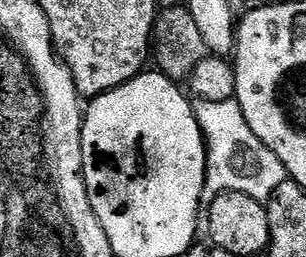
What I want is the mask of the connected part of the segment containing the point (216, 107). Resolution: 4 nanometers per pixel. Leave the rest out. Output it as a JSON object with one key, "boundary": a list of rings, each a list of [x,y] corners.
{"boundary":[[[198,99],[194,103],[194,116],[206,138],[206,184],[198,210],[199,220],[209,220],[211,201],[225,191],[243,191],[253,199],[269,201],[288,176],[280,157],[276,157],[276,153],[272,153],[256,133],[252,133],[252,125],[248,125],[237,99]]]}

